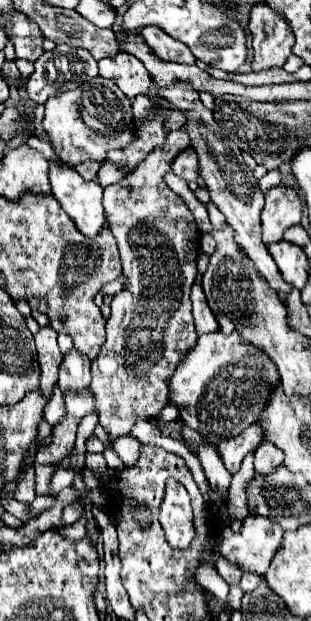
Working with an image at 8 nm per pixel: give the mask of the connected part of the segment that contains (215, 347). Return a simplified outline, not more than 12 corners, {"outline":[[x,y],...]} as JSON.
{"outline":[[201,334],[169,404],[217,444],[257,422],[275,364],[239,334]]}

